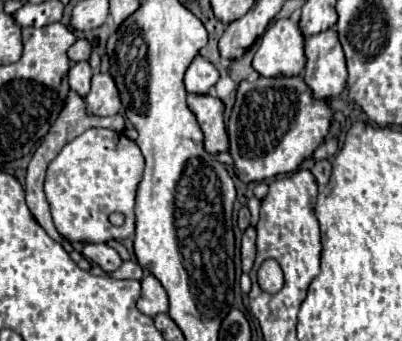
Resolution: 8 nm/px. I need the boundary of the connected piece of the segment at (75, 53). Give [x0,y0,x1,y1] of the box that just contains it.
[68,34,92,62]

